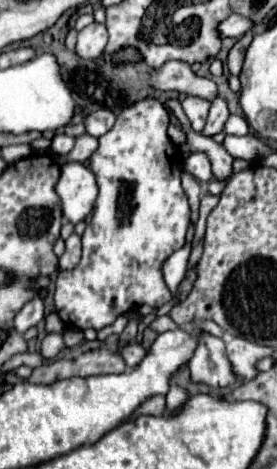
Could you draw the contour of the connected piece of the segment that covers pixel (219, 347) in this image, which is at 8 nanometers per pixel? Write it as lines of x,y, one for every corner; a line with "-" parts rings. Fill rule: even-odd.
202,332
198,346
188,360
194,382
204,382
212,388
224,388
236,384
240,378
232,372
230,360
226,356
224,340
208,332

